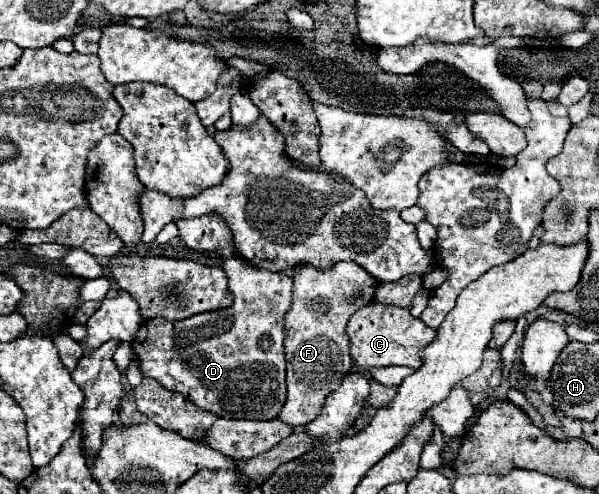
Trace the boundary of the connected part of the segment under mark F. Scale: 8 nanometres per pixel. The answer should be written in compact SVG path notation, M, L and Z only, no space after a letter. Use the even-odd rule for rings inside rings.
M340 262L328 272L316 270L310 264L300 264L294 272L294 304L286 314L284 338L288 398L280 412L280 420L298 428L318 416L326 396L342 382L344 374L352 370L346 324L356 310L368 306L374 300L378 282L372 280L364 268L352 262ZM314 298L324 298L330 304L330 312L316 312L310 306Z

